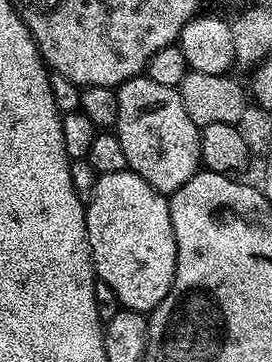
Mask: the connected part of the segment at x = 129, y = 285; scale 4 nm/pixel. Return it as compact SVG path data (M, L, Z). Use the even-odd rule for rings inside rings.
M128 170L100 174L95 182L95 190L85 204L85 225L93 251L93 271L98 280L107 282L107 286L115 290L115 298L122 308L146 314L157 308L171 290L177 265L175 230L171 226L171 210L166 193L157 192L150 184L143 182L139 174Z

